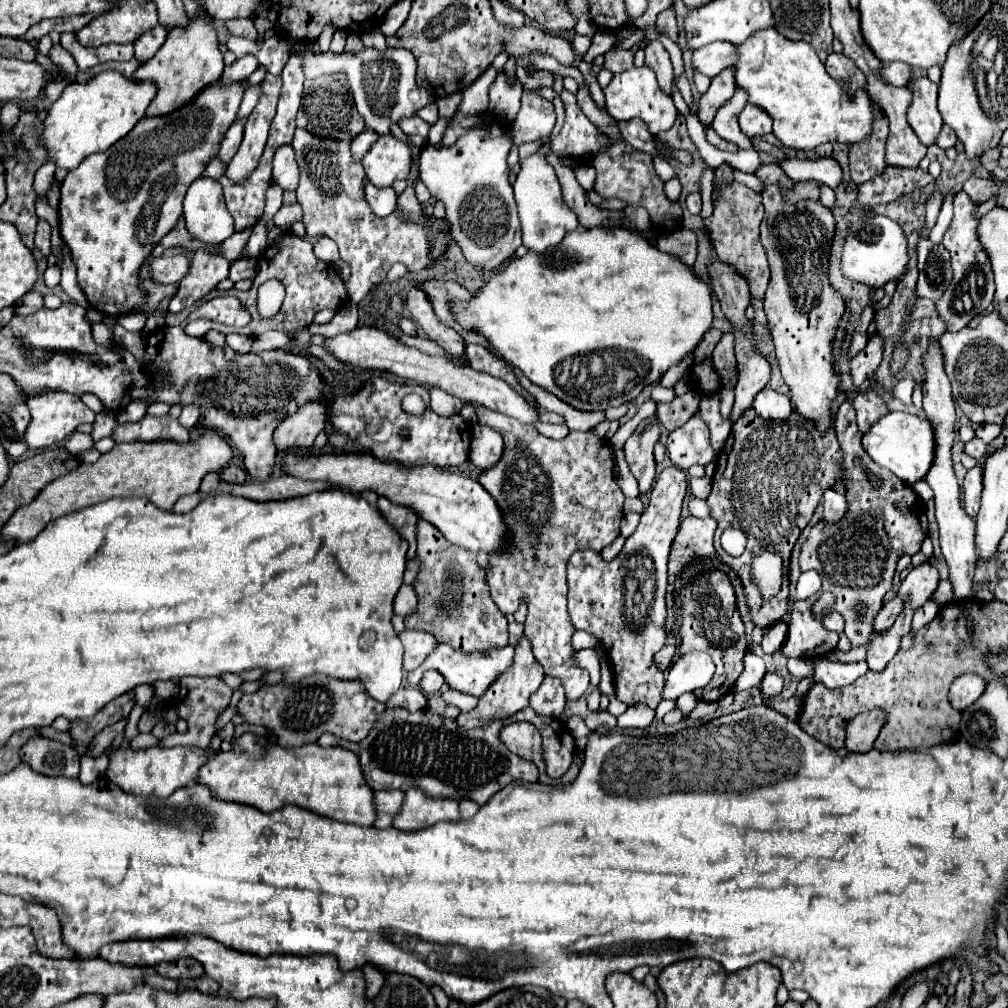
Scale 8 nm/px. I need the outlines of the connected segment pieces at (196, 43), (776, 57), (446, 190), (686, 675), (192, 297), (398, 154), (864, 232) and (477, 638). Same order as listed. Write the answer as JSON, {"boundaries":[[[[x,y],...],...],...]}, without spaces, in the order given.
{"boundaries":[[[[199,8],[199,16],[189,18],[185,26],[173,28],[159,52],[135,72],[137,80],[153,80],[159,86],[157,96],[147,108],[147,116],[161,116],[183,106],[199,90],[217,82],[223,74],[223,66],[223,54],[219,50],[219,36],[217,28],[213,26],[213,18],[207,16],[205,8]]],[[[765,28],[761,32],[755,32],[751,38],[747,38],[739,48],[739,62],[735,64],[735,80],[737,86],[745,88],[749,92],[749,102],[763,108],[773,118],[773,134],[785,144],[787,148],[799,148],[799,150],[813,150],[819,144],[825,142],[839,142],[839,144],[859,144],[871,136],[873,120],[875,120],[875,104],[869,98],[869,94],[861,88],[855,94],[849,94],[849,84],[831,78],[825,72],[823,62],[807,42],[795,42],[787,40],[783,34],[779,34],[775,28]]],[[[485,112],[481,116],[479,128],[463,134],[453,146],[445,148],[445,146],[427,144],[421,150],[421,162],[419,162],[421,180],[425,182],[425,186],[429,188],[433,198],[443,200],[443,204],[447,208],[445,218],[449,222],[451,236],[459,244],[459,248],[463,250],[465,258],[471,264],[485,268],[485,270],[493,270],[493,268],[501,266],[505,260],[509,260],[515,254],[517,246],[521,246],[521,226],[519,226],[519,218],[517,218],[513,186],[507,180],[507,176],[509,176],[509,170],[507,170],[509,150],[511,150],[511,138],[507,134],[507,126],[501,124],[499,120],[495,120],[489,112]]],[[[689,652],[679,656],[667,672],[663,700],[677,700],[685,692],[703,688],[715,672],[715,664],[707,652]]],[[[211,250],[193,252],[191,270],[179,282],[179,290],[171,298],[169,312],[177,314],[183,308],[201,300],[207,292],[211,292],[217,286],[217,282],[227,278],[229,266],[231,266],[231,262],[227,258],[223,258],[221,254],[215,254]]],[[[391,134],[381,136],[361,160],[365,176],[377,186],[387,188],[395,180],[405,180],[411,170],[411,152],[405,142]]],[[[869,216],[851,226],[851,234],[843,246],[843,260],[841,268],[843,274],[851,280],[863,282],[871,288],[883,288],[889,282],[899,282],[905,276],[909,264],[909,250],[907,250],[907,236],[901,226],[887,218],[887,216]]],[[[417,524],[417,556],[421,570],[413,588],[419,596],[417,610],[405,618],[409,630],[435,634],[439,642],[461,650],[489,650],[509,644],[508,620],[489,596],[485,572],[477,566],[475,554],[457,548],[431,524]]]]}

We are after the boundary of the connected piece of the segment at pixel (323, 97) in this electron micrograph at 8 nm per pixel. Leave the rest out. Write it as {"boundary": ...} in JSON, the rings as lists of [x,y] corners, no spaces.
{"boundary":[[[321,76],[305,82],[301,108],[297,114],[297,128],[309,130],[315,136],[323,136],[331,140],[347,140],[347,142],[363,132],[365,122],[355,108],[353,94],[349,90],[345,76]]]}

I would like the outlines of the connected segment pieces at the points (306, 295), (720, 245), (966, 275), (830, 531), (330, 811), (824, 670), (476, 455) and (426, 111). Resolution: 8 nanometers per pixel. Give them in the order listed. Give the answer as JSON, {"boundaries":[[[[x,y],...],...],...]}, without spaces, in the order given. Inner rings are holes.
{"boundaries":[[[[287,232],[285,238],[277,246],[269,246],[265,250],[265,254],[259,258],[259,274],[253,280],[253,288],[249,292],[235,292],[235,296],[247,308],[253,308],[255,300],[257,300],[257,288],[269,278],[277,278],[279,282],[283,282],[283,286],[287,290],[287,296],[285,296],[285,302],[283,302],[281,310],[273,318],[261,318],[253,310],[253,318],[251,318],[251,322],[247,326],[233,328],[237,334],[257,338],[267,330],[279,330],[279,332],[285,332],[285,334],[291,336],[295,330],[301,330],[301,328],[309,326],[319,310],[323,310],[323,308],[339,310],[341,306],[345,306],[349,302],[347,290],[345,290],[341,280],[339,280],[339,286],[337,286],[337,274],[335,274],[333,264],[325,264],[323,260],[319,260],[313,254],[311,242],[307,242],[305,238],[299,238],[299,236],[291,234],[291,232]]],[[[721,182],[715,190],[713,200],[713,214],[705,220],[707,232],[711,236],[711,242],[715,246],[715,252],[721,260],[735,266],[739,274],[747,276],[751,298],[763,300],[767,284],[769,284],[769,264],[765,250],[759,242],[759,224],[761,224],[761,194],[747,188],[739,182]]],[[[959,192],[955,196],[955,216],[949,226],[949,230],[943,236],[943,246],[951,254],[951,266],[953,266],[953,280],[947,286],[947,292],[937,302],[939,316],[947,322],[947,330],[957,332],[963,326],[971,322],[977,314],[981,314],[993,300],[993,268],[989,262],[987,252],[983,252],[983,244],[979,244],[979,216],[977,214],[979,204],[975,204],[965,192]]],[[[843,402],[837,410],[835,432],[845,452],[845,486],[849,512],[837,524],[827,526],[819,522],[811,528],[809,538],[801,546],[799,566],[801,572],[807,572],[811,568],[819,572],[823,580],[821,592],[833,592],[837,596],[833,610],[837,610],[845,618],[845,636],[853,646],[861,646],[869,640],[869,634],[873,632],[871,620],[877,614],[877,610],[867,610],[863,602],[883,602],[883,596],[891,588],[897,560],[903,554],[919,552],[921,542],[927,536],[927,516],[925,506],[921,504],[917,494],[897,476],[877,466],[861,448],[861,432],[855,422],[855,410],[849,402]],[[853,458],[859,458],[861,466],[855,466]],[[867,472],[881,476],[881,486],[873,486]],[[847,604],[859,604],[859,610],[843,610]]],[[[251,732],[239,736],[229,752],[219,752],[199,770],[199,784],[205,784],[221,800],[241,802],[275,812],[287,804],[311,810],[337,822],[373,826],[375,824],[375,792],[367,784],[359,768],[359,756],[343,746],[321,748],[307,744],[299,748],[283,748],[265,736]]],[[[821,656],[814,660],[815,682],[823,682],[827,688],[849,686],[868,671],[865,660],[848,664],[830,661],[827,656]]],[[[475,424],[471,432],[471,452],[469,452],[471,464],[479,470],[493,468],[499,462],[499,456],[503,456],[501,434],[489,426]]],[[[433,102],[433,104],[427,104],[425,108],[421,108],[419,110],[419,114],[417,114],[419,118],[423,118],[425,122],[429,122],[429,124],[435,124],[437,120],[439,120],[439,112],[437,112],[437,104]]]]}

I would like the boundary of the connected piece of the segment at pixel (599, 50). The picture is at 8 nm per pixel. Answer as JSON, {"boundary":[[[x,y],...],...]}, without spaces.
{"boundary":[[[599,32],[597,36],[595,36],[595,40],[591,42],[591,48],[587,50],[587,54],[583,56],[587,62],[593,62],[599,54],[605,54],[607,50],[611,50],[613,46],[615,46],[615,42],[617,42],[617,34],[615,32]]]}

